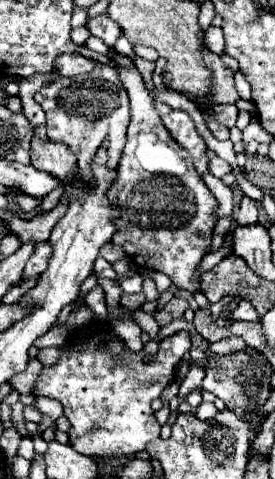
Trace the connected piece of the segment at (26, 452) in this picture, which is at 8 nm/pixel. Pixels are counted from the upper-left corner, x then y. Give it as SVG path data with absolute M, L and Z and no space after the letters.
M27 434L27 436L21 438L21 444L19 444L19 456L31 460L33 454L35 454L35 450L33 450L33 436Z

